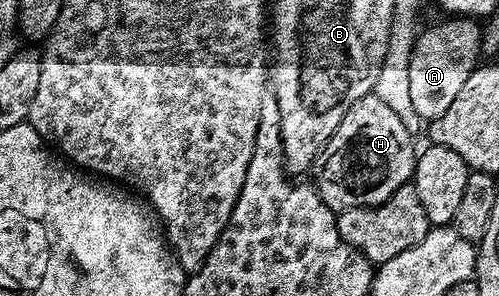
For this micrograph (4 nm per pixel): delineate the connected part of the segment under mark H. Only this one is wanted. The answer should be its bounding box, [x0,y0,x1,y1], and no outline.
[310,92,418,213]

